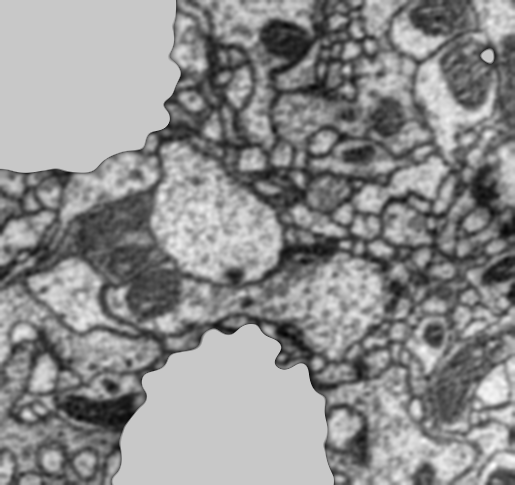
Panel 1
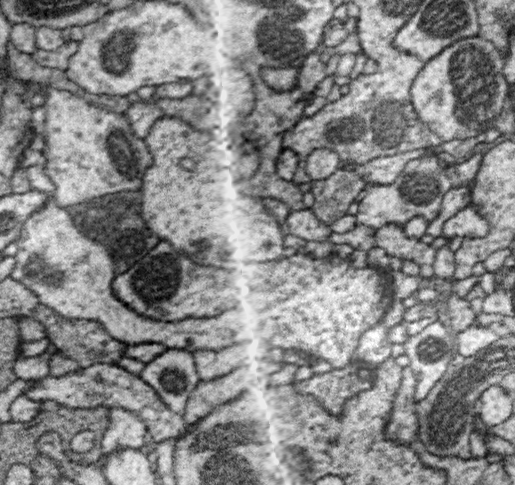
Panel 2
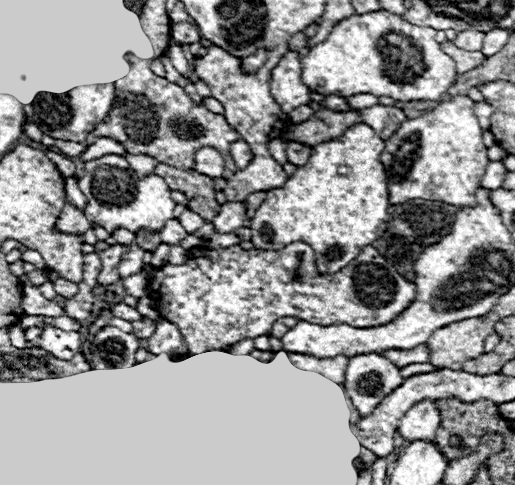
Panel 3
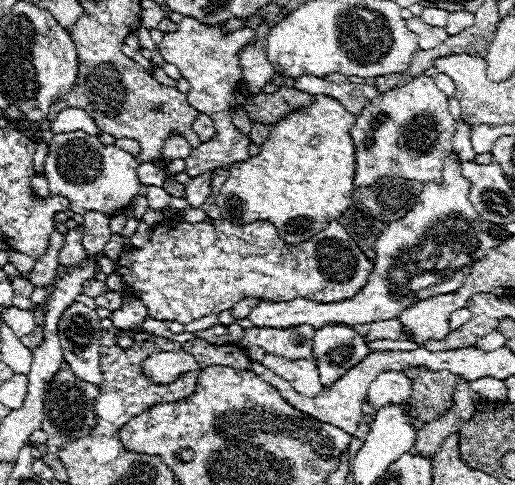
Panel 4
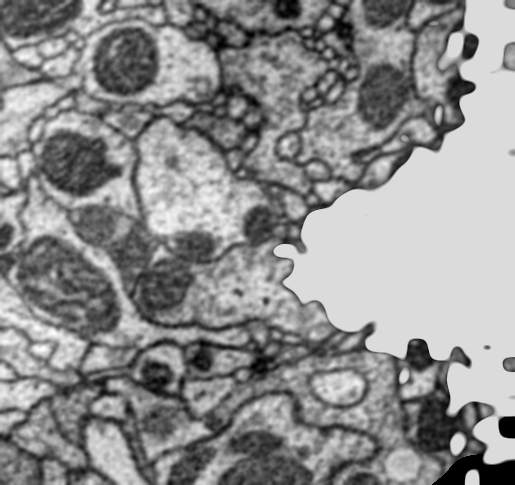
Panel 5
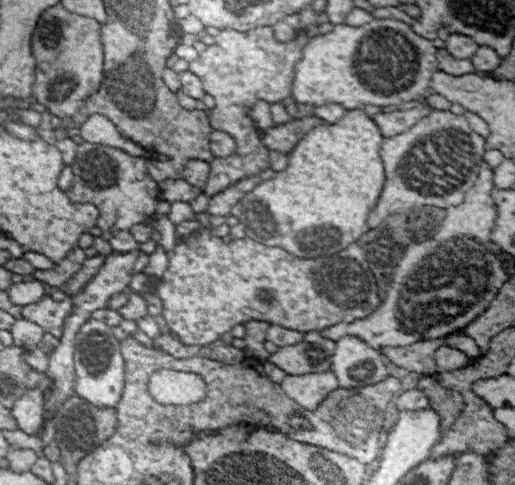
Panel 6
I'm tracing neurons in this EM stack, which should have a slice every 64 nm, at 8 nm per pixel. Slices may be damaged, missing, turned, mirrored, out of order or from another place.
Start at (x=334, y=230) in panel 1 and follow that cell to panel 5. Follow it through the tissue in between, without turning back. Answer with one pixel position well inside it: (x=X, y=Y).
(x=294, y=208)

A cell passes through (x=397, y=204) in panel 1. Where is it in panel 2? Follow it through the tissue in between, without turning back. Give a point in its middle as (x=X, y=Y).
(x=392, y=238)

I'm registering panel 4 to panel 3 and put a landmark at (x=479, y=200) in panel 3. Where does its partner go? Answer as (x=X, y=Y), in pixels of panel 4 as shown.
(x=444, y=178)

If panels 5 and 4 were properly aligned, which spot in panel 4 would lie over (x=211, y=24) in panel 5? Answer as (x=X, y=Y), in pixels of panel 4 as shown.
(x=274, y=1)

